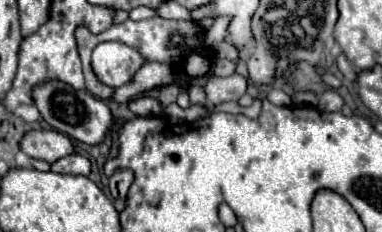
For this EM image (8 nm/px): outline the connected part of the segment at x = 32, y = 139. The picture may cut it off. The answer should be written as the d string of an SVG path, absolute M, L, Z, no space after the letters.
M45 129L27 131L23 135L19 147L29 157L43 159L47 163L53 163L53 161L57 161L65 155L71 155L75 151L71 139L59 131L53 131L53 129L49 129L49 131L45 131Z

